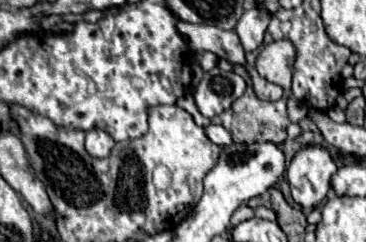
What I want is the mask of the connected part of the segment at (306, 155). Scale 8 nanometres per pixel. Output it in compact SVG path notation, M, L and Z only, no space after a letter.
M322 145L302 147L286 167L292 199L310 211L330 191L330 177L336 173L336 161Z

